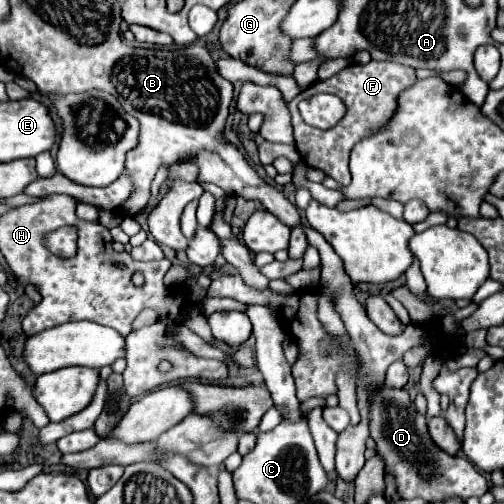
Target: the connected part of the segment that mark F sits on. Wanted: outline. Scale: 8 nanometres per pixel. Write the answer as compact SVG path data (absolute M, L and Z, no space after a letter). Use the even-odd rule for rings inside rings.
M370 61L368 65L350 65L344 71L340 71L338 75L334 75L326 81L316 81L308 89L304 89L290 103L296 149L302 157L302 161L308 167L322 169L328 177L336 179L338 183L348 185L350 183L348 157L350 157L352 147L358 141L362 141L364 137L370 137L372 133L378 133L380 129L384 129L390 123L390 119L396 113L398 95L402 91L406 91L408 87L412 87L414 83L416 83L416 71L412 67L396 65L396 63L388 63L388 61ZM316 93L334 93L334 95L340 95L342 101L346 103L348 113L344 115L344 119L336 127L320 131L320 129L310 127L302 121L302 117L298 113L298 101L308 99L308 95L316 95Z

